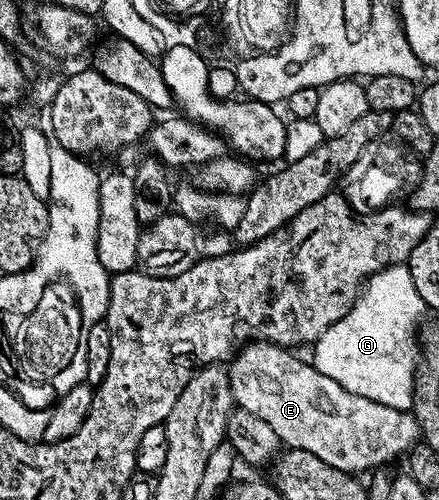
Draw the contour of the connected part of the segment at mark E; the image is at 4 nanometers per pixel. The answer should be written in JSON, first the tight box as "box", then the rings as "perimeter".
{"box":[226,340,421,476],"perimeter":[[[259,340],[249,343],[249,346],[241,345],[226,366],[233,403],[239,409],[254,412],[254,416],[266,420],[266,424],[270,424],[270,428],[278,432],[285,447],[314,452],[314,456],[318,456],[318,460],[326,460],[330,468],[360,476],[363,475],[363,470],[372,472],[377,468],[384,468],[387,462],[399,454],[400,457],[407,455],[421,437],[415,414],[398,408],[386,408],[386,404],[378,404],[374,400],[366,400],[366,396],[354,396],[354,392],[346,392],[346,388],[342,388],[338,380],[322,376],[322,372],[318,372],[311,361],[303,362],[302,359],[295,358],[291,349]]]}

